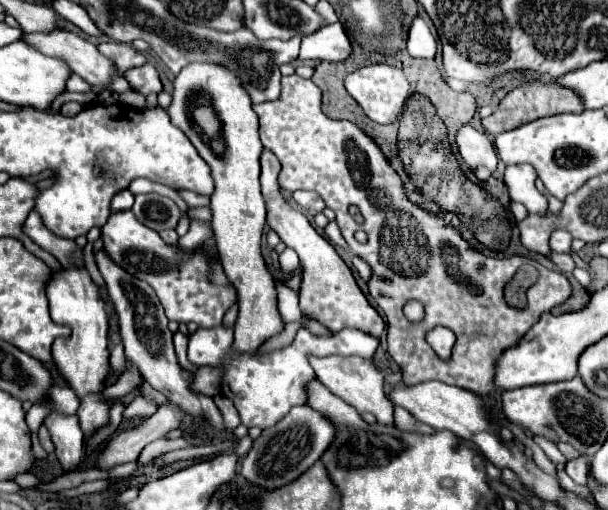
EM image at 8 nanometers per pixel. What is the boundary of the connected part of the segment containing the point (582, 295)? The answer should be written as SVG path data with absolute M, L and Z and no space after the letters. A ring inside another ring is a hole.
M567 274L567 278L569 278L571 286L573 286L573 296L571 296L565 304L561 304L559 310L561 310L561 312L573 312L573 310L581 310L581 308L585 308L585 306L589 304L589 300L591 300L591 294L589 294L589 292L575 280L573 274Z

